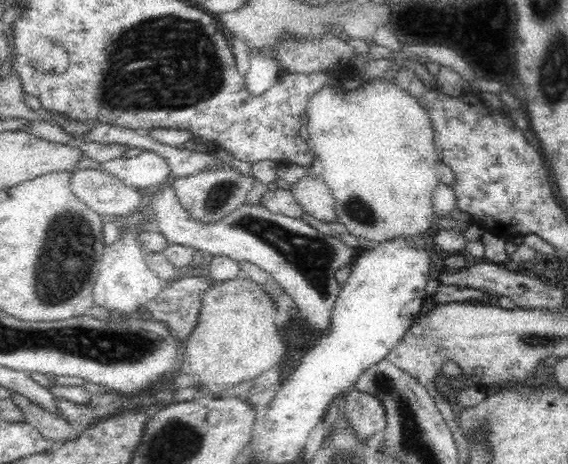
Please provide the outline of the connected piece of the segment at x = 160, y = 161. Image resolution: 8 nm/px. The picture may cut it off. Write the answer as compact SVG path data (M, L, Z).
M146 150L128 160L118 157L103 162L99 168L113 174L126 186L143 192L150 191L152 186L162 185L171 178L168 161L158 153Z

